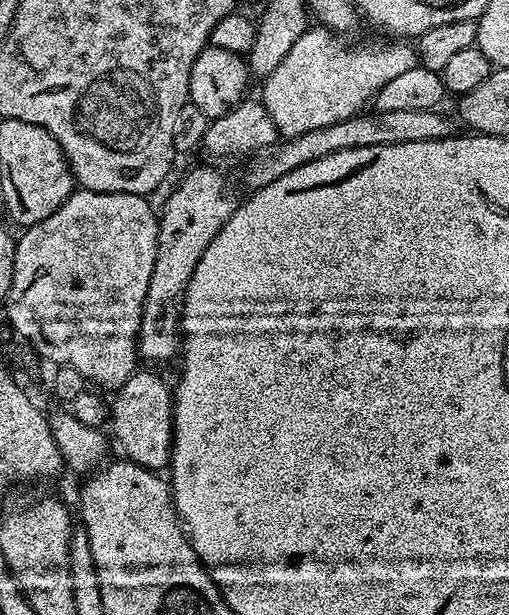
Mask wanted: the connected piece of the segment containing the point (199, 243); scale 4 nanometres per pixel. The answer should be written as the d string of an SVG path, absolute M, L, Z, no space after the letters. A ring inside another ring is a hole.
M196 166L176 187L164 206L164 214L159 215L160 231L158 232L158 248L154 260L154 272L150 272L150 288L146 288L146 304L142 312L142 324L140 325L140 341L138 354L141 359L149 358L152 362L168 362L172 357L179 355L182 350L182 331L180 329L180 316L184 293L190 284L190 278L194 276L194 268L198 268L198 260L202 260L202 252L210 248L210 240L222 232L222 228L230 220L230 216L236 210L237 199L228 195L224 187L224 178L212 166Z

